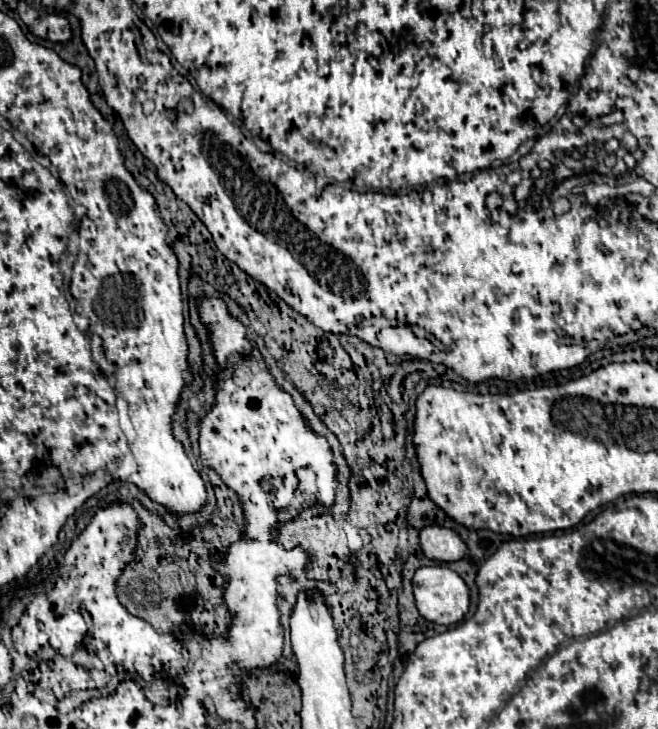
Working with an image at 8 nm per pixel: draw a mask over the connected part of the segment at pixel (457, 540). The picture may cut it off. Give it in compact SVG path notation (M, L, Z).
M444 526L422 528L420 546L428 558L440 562L454 562L466 556L466 542L462 542L462 536L456 530Z

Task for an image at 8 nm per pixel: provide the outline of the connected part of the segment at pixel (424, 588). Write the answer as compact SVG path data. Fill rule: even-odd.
M444 564L422 566L416 570L414 596L416 596L416 606L418 606L420 614L434 624L452 626L456 622L460 622L470 610L470 588L466 586L466 582L462 582L462 576L458 572L450 570Z

